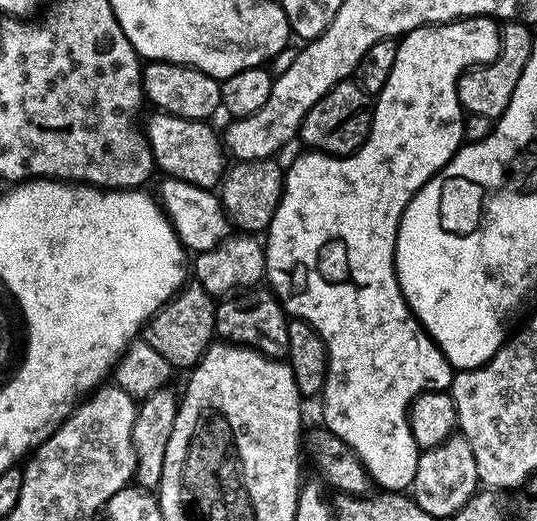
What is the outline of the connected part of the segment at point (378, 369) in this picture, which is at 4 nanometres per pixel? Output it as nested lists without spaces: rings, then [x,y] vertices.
[[[475,16],[469,20],[453,20],[450,24],[427,24],[425,28],[417,28],[406,33],[398,40],[396,50],[396,66],[392,66],[392,74],[388,74],[388,82],[384,82],[382,91],[377,93],[374,100],[374,121],[370,127],[370,137],[360,145],[358,151],[351,152],[349,156],[332,156],[317,150],[303,151],[303,156],[298,156],[291,162],[290,168],[285,169],[282,197],[276,206],[276,214],[272,218],[270,227],[264,233],[264,247],[266,249],[266,274],[265,283],[269,291],[282,304],[287,317],[303,320],[312,325],[316,334],[324,338],[324,346],[328,350],[328,374],[326,384],[322,387],[320,401],[322,400],[322,416],[326,419],[325,431],[336,434],[360,458],[360,462],[366,467],[366,473],[371,481],[378,484],[379,489],[390,494],[402,494],[413,485],[416,478],[416,466],[420,449],[416,438],[410,429],[409,410],[411,404],[421,392],[444,392],[450,387],[454,379],[455,369],[446,361],[446,355],[441,352],[433,338],[427,334],[422,323],[414,317],[409,306],[406,305],[404,294],[398,285],[398,275],[394,265],[394,251],[398,241],[398,227],[402,221],[404,210],[408,202],[415,196],[431,178],[438,175],[454,157],[454,153],[464,143],[463,125],[464,109],[458,100],[458,80],[462,73],[471,66],[491,64],[500,54],[502,37],[500,35],[499,21],[488,16]]]

